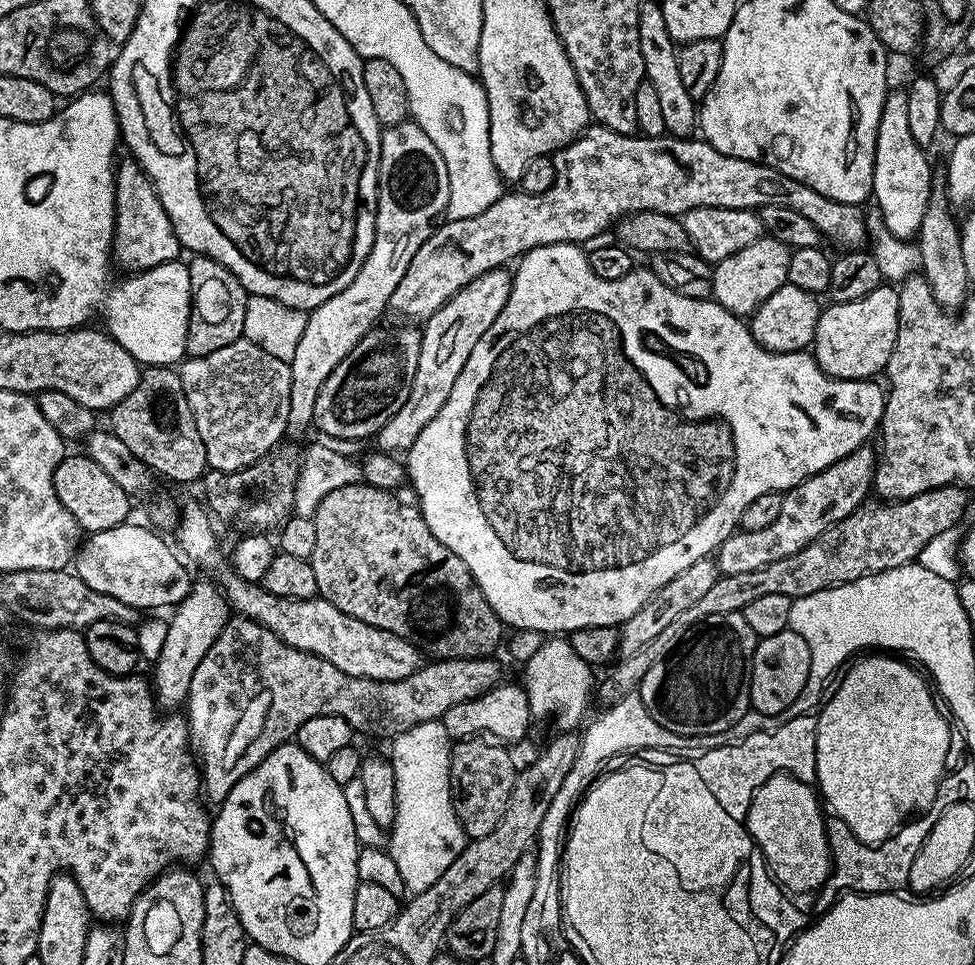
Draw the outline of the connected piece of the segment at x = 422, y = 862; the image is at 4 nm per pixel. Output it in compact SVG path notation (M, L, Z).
M431 720L430 722L422 722L410 730L406 730L401 736L395 737L395 739L391 741L391 744L392 752L390 751L390 759L394 766L394 782L398 786L398 798L396 799L398 802L398 810L396 811L396 817L390 829L390 835L392 835L392 837L386 841L386 847L388 853L394 858L394 863L398 866L398 871L402 874L405 889L407 889L409 893L415 894L429 888L429 886L444 873L446 866L450 866L450 862L454 858L458 858L458 854L464 849L466 843L464 828L460 824L460 819L456 816L456 803L452 800L452 750L454 741L452 737L448 735L448 731L443 722L440 720Z

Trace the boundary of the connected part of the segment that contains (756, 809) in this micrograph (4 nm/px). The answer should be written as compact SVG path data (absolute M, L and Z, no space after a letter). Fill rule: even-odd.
M776 772L766 778L752 795L746 817L747 830L764 856L772 879L789 893L812 892L827 882L828 875L833 875L825 819L817 789L787 772Z

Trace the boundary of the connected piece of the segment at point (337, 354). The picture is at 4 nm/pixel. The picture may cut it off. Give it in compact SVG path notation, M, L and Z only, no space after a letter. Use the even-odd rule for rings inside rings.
M409 118L401 124L389 124L381 131L380 193L374 246L370 246L370 254L366 254L362 270L354 274L354 282L308 313L306 330L302 330L302 338L290 362L289 437L304 436L308 428L310 432L314 402L318 402L318 394L322 394L326 378L334 374L334 366L338 366L338 362L342 362L342 358L358 346L361 338L381 323L380 315L386 312L394 290L398 290L398 282L402 282L406 266L414 262L414 254L418 254L422 242L431 238L447 213L451 193L446 162L422 126Z

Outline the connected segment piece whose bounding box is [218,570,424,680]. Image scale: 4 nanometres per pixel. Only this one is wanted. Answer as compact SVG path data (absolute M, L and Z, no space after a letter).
M226 570L218 584L233 613L260 623L296 649L334 662L334 666L346 674L371 680L397 680L410 678L410 674L422 667L424 654L416 645L343 613L319 596L314 599L278 598L259 583L244 581L233 570Z

